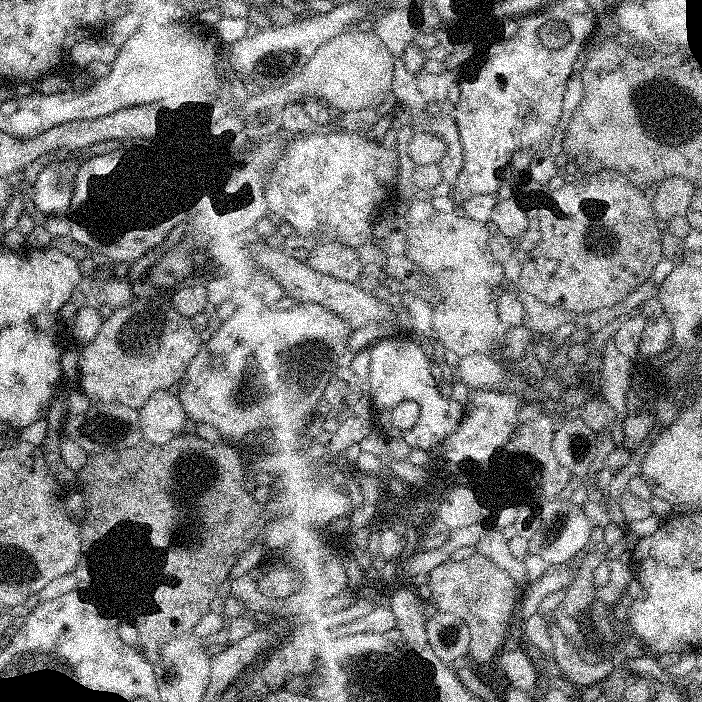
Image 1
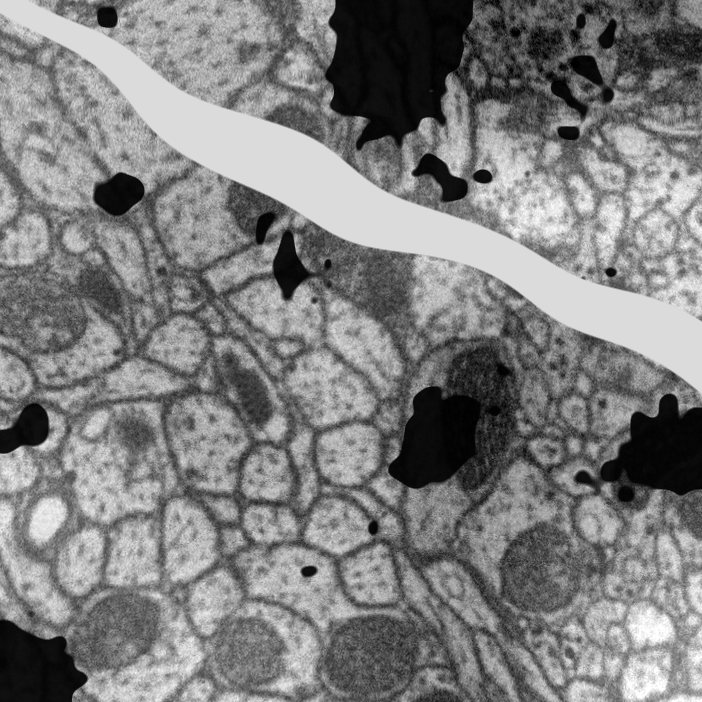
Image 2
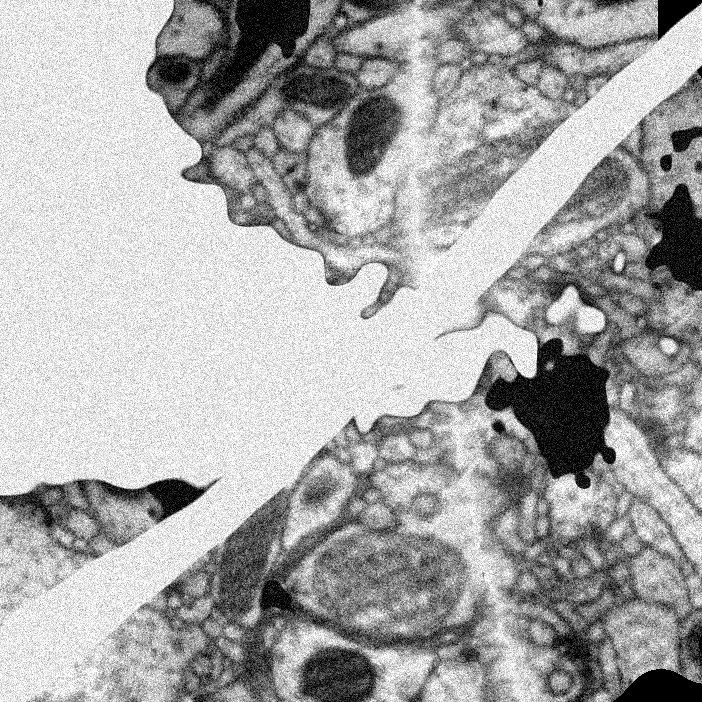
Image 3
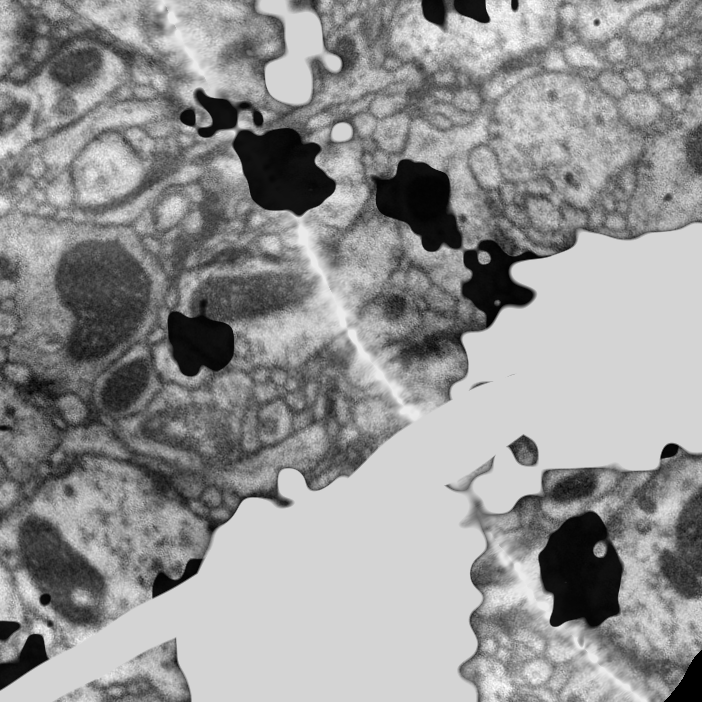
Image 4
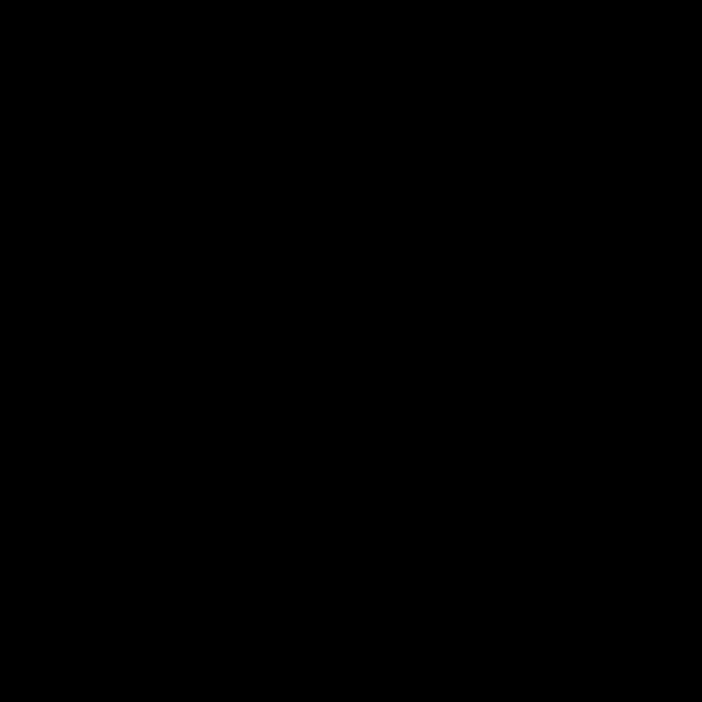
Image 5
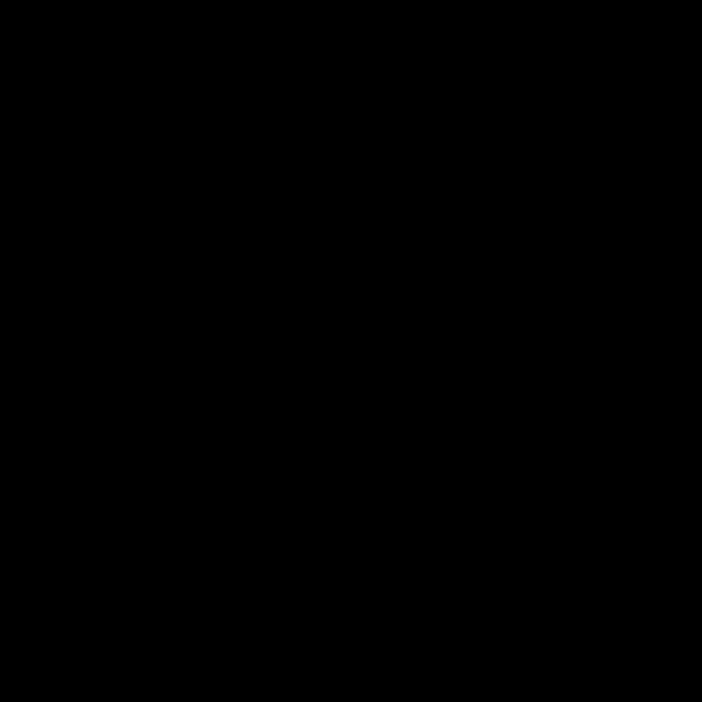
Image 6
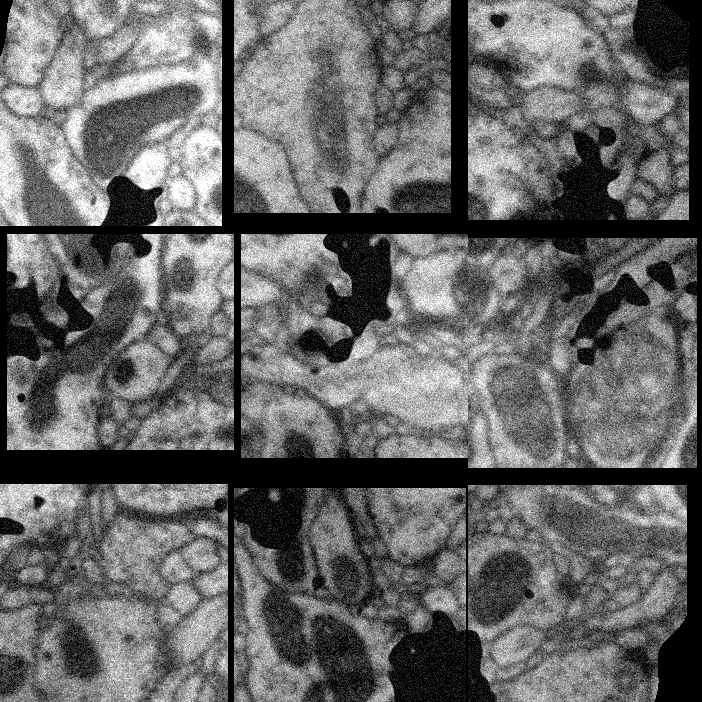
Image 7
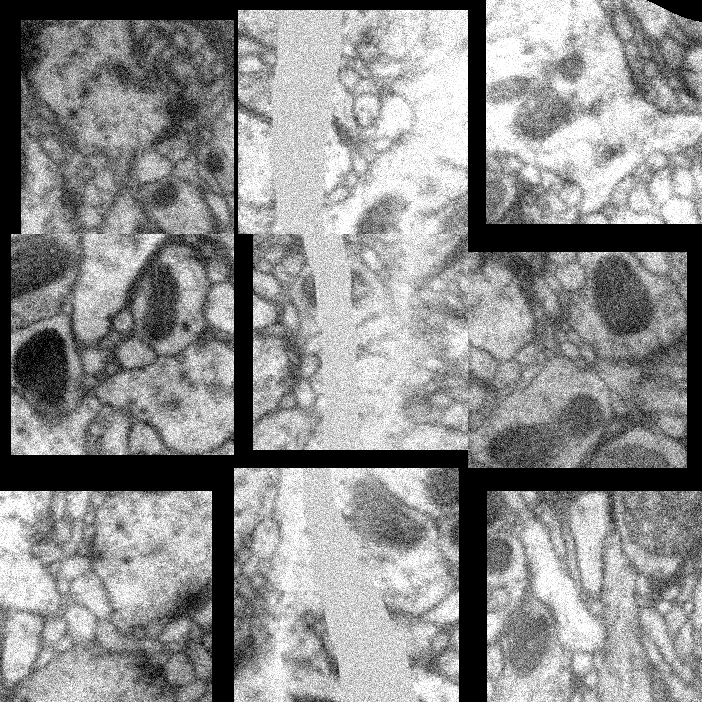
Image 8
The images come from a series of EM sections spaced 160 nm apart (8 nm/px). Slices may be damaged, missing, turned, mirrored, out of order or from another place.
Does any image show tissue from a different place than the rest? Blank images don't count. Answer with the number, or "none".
2

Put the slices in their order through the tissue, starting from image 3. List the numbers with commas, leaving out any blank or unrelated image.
3, 7, 8, 4, 1

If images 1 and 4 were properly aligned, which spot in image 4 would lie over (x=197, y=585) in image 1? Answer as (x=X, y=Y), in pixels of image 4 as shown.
(x=50, y=237)

